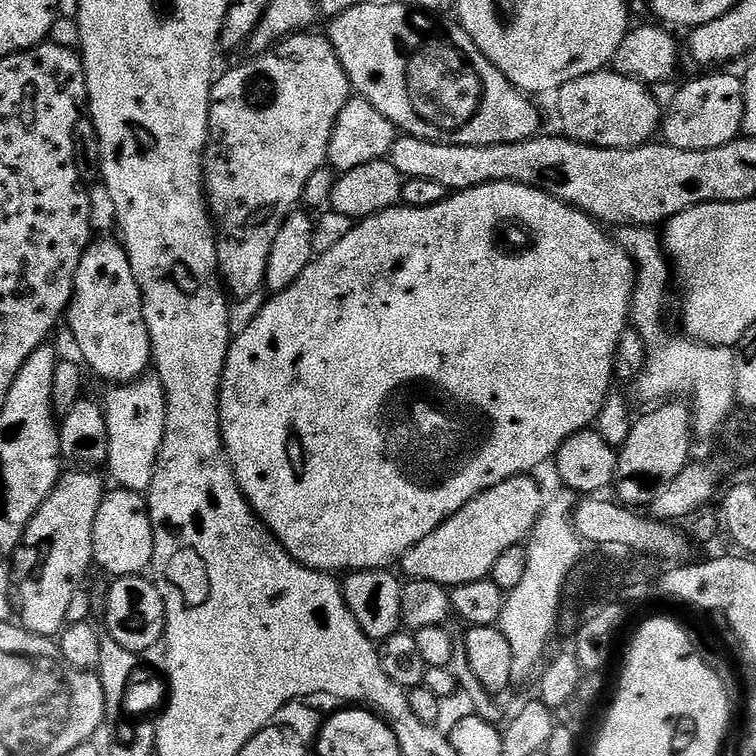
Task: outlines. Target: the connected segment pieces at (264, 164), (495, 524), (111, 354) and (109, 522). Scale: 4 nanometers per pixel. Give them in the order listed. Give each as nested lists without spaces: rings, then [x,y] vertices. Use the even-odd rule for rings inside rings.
[[[297,34],[294,36],[287,36],[280,43],[272,45],[267,52],[261,52],[253,55],[253,60],[248,60],[245,64],[240,64],[237,68],[232,68],[229,72],[224,72],[215,77],[212,93],[210,94],[210,102],[212,105],[208,107],[208,145],[204,147],[204,195],[207,199],[210,209],[210,215],[214,221],[216,233],[216,249],[218,250],[218,262],[220,263],[220,278],[224,281],[224,287],[237,301],[246,300],[250,294],[261,291],[265,287],[264,279],[266,278],[266,266],[270,262],[270,246],[274,246],[274,238],[278,238],[278,230],[282,230],[282,222],[286,222],[286,218],[291,216],[293,212],[297,211],[300,199],[304,196],[304,191],[308,188],[308,183],[312,180],[312,175],[319,170],[320,167],[325,167],[328,164],[328,147],[330,146],[330,138],[334,134],[334,126],[338,122],[338,114],[342,114],[342,106],[346,106],[346,102],[351,100],[354,95],[352,83],[348,81],[346,70],[342,66],[342,62],[338,58],[338,54],[334,50],[334,46],[328,40],[327,35],[320,34],[320,36],[312,36],[316,34]]]
[[[532,474],[498,482],[498,486],[466,502],[466,506],[442,522],[438,530],[426,534],[422,542],[413,546],[402,561],[403,575],[408,580],[438,582],[445,586],[485,579],[502,550],[510,550],[510,546],[524,544],[529,539],[545,503],[546,493]]]
[[[112,238],[93,239],[82,254],[82,262],[76,271],[76,289],[72,292],[72,301],[68,303],[66,328],[68,324],[72,331],[72,340],[80,351],[79,359],[89,369],[92,367],[104,380],[112,380],[108,382],[113,385],[130,384],[133,380],[141,379],[147,373],[144,372],[147,368],[149,371],[152,364],[152,343],[144,321],[144,299],[134,278],[130,258],[119,239],[108,239]]]
[[[119,486],[105,491],[98,506],[98,518],[94,518],[94,542],[92,559],[97,569],[109,572],[109,577],[139,576],[152,566],[154,554],[154,530],[148,513],[147,499],[141,493],[131,492]]]

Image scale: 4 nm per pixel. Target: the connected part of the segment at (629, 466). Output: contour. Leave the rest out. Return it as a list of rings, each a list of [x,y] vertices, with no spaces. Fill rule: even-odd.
[[[664,402],[645,416],[637,415],[624,445],[618,449],[617,481],[614,485],[619,503],[640,510],[654,502],[654,494],[682,474],[692,452],[692,409],[684,402]],[[620,495],[620,496],[619,496]]]

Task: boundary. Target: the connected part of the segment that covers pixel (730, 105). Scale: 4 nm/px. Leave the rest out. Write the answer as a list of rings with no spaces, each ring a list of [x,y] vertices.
[[[716,70],[713,76],[700,76],[684,84],[676,92],[672,105],[667,105],[662,116],[663,139],[678,150],[714,150],[737,139],[744,126],[744,82],[739,75],[731,76],[728,70]]]

